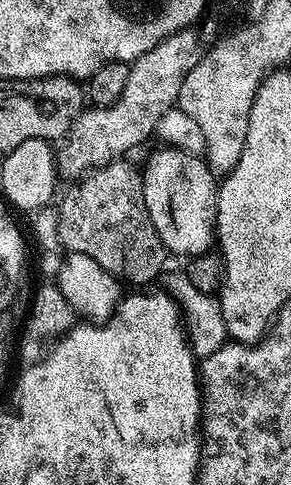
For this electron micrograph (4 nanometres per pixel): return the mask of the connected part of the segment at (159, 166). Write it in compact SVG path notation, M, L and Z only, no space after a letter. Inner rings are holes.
M162 146L160 150L150 157L149 164L143 167L141 177L151 221L163 241L166 252L173 254L174 251L177 255L185 255L184 257L204 255L214 246L217 233L218 180L204 158L188 155L186 151L181 151L177 147Z

